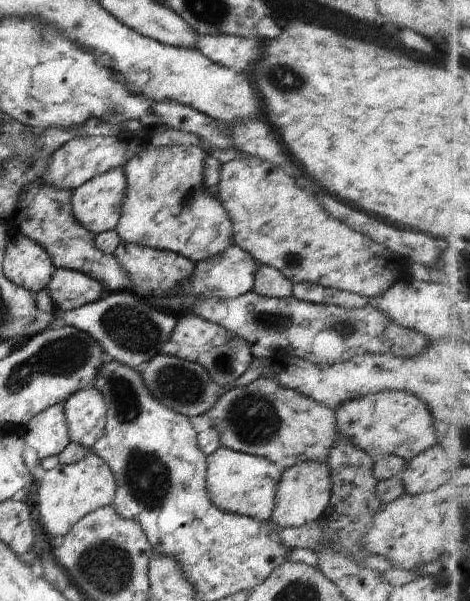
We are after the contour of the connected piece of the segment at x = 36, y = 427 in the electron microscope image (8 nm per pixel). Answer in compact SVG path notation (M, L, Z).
M63 403L52 405L32 417L22 436L26 445L35 449L40 460L59 455L71 442Z

